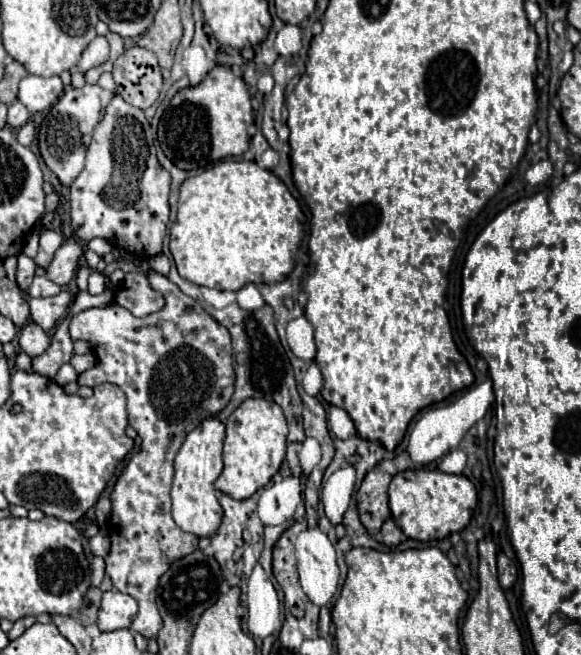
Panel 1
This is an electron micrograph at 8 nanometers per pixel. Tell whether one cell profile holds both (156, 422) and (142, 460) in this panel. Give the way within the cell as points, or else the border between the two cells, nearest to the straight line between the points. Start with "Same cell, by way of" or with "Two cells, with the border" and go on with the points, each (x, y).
Same cell, by way of (161, 445)

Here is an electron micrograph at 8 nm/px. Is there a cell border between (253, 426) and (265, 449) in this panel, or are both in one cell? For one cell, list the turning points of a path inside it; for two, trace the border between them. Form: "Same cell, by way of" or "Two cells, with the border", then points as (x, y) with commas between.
Same cell, by way of (256, 443)

